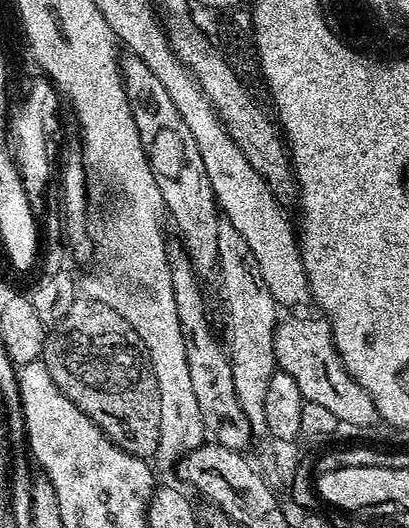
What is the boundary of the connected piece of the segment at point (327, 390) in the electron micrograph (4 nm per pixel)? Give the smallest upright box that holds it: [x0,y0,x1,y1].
[274,315,377,426]

